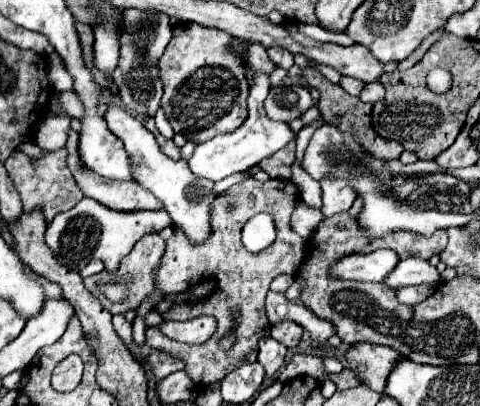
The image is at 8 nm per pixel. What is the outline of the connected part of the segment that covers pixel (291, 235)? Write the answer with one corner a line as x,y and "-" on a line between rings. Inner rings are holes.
249,177
247,181
229,187
225,193
221,193
211,207
211,237
203,245
191,245
187,237
175,229
175,235
167,241
167,251
161,259
157,281
165,293
181,293
191,289
195,283
213,279
217,282
213,297
209,297
203,305
181,305
171,307
165,313
165,319
193,319
197,315
211,315
217,319
217,331
215,335
205,341
203,345
189,345
179,343
175,339
169,339
159,331
159,327
147,329
147,345
153,349
167,351
175,357
181,357
185,361
185,371
193,379
197,387
209,385
213,381
221,381
229,371
235,367
241,367
243,363
257,361
258,343
263,335
267,335
267,329
271,327
267,315
265,315
265,297
269,293
269,283
279,273
291,273
299,269
299,263
305,255
305,239
301,239
291,229
291,215
299,203
299,191
289,179
269,179
265,183
-
267,211
273,215
277,225
277,239
273,245
269,245
265,251
249,253
241,245
241,229
255,213
-
235,329
237,343
229,351
219,349
219,339
229,331

